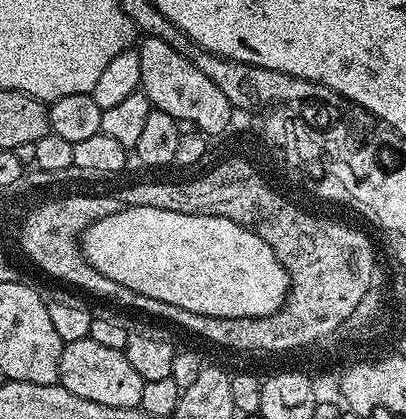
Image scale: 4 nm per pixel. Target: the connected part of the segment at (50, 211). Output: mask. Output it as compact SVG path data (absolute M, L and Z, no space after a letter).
M72 198L58 204L50 204L32 216L32 226L24 226L24 234L31 237L17 240L18 248L46 275L70 286L86 290L92 294L108 294L115 291L115 284L96 268L90 266L80 247L82 233L94 222L106 217L108 202L104 198Z

